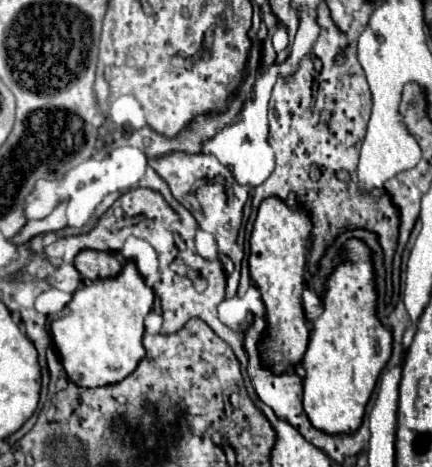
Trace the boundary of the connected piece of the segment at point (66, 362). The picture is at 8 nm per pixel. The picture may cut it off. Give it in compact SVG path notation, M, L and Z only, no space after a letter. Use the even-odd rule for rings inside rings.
M127 260L121 268L121 272L113 278L99 278L93 280L91 284L83 284L81 288L75 290L73 300L57 314L49 316L49 326L51 326L51 334L53 334L53 342L59 350L61 362L65 366L65 372L69 376L69 380L77 382L79 386L85 388L95 388L95 386L107 386L107 384L115 384L119 380L123 380L125 376L129 376L139 360L145 356L145 348L143 348L143 320L145 316L151 312L153 308L153 290L145 284L143 276L139 274L137 266Z

